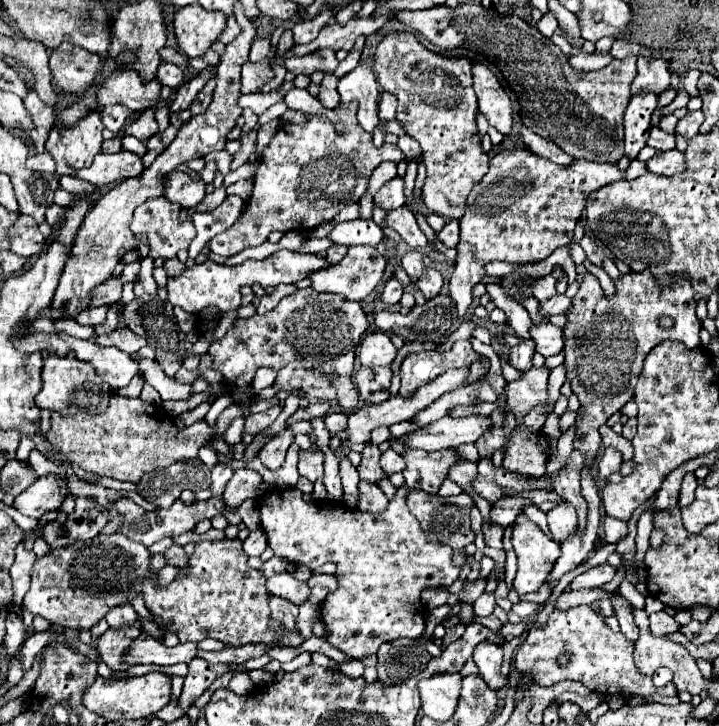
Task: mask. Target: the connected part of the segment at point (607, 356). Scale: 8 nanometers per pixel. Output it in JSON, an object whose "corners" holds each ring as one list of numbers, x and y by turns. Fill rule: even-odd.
{"corners":[[645,270,641,274,637,272,623,274,613,282,617,292,613,296,605,296,599,286,599,280,591,274,585,274,579,292,573,296,573,306,569,314,565,314,567,316,567,324,563,328,565,378,571,382,571,390,573,394,577,394,583,410,583,416,577,414,573,450,579,450,587,456,585,466,581,470,581,494,587,500,589,510,585,528,583,530,577,528,575,534,565,538,565,542,561,544,561,556,549,574,551,586,555,586,563,574,577,568,595,548,597,528,601,522,599,514,601,498,597,482,591,476,591,464,601,446,599,426,605,424,609,416,613,416,633,398,637,376,641,374,643,360,651,352,651,348,655,348,663,340,677,340,689,348,699,346,701,324,695,316,695,300,689,280,681,278,681,284,677,282,667,288,659,288,651,272],[663,314,675,320,673,328,663,330,657,326,657,318]]}

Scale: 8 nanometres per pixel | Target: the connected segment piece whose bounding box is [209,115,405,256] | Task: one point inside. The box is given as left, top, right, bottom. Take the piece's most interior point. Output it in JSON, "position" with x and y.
{"position":[309,173]}

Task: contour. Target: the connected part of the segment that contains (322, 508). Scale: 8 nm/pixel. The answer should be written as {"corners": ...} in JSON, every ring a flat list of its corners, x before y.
{"corners":[[405,486,397,488,389,506,381,514,369,514,359,510,349,510,343,504,333,504,331,500,305,502,297,488,271,488,257,498,261,512,261,528,267,532,269,546,275,556,291,560,293,564,303,564,307,568,319,568,325,562,337,564,337,590,325,598,321,604,321,618,329,630,327,642,343,650,351,658,377,654,383,642,395,638,417,638,425,632,425,610,419,594,431,586,451,586,459,578,459,566,453,560,451,546,429,544,419,522,407,510]]}

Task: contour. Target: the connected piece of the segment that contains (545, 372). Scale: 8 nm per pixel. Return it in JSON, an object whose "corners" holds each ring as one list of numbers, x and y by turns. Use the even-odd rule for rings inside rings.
{"corners":[[545,366,531,368,523,374,521,380,507,383,505,410,511,406,511,412,515,414,517,422,521,422,531,408,545,404,545,398,548,397,549,374,550,370]]}

